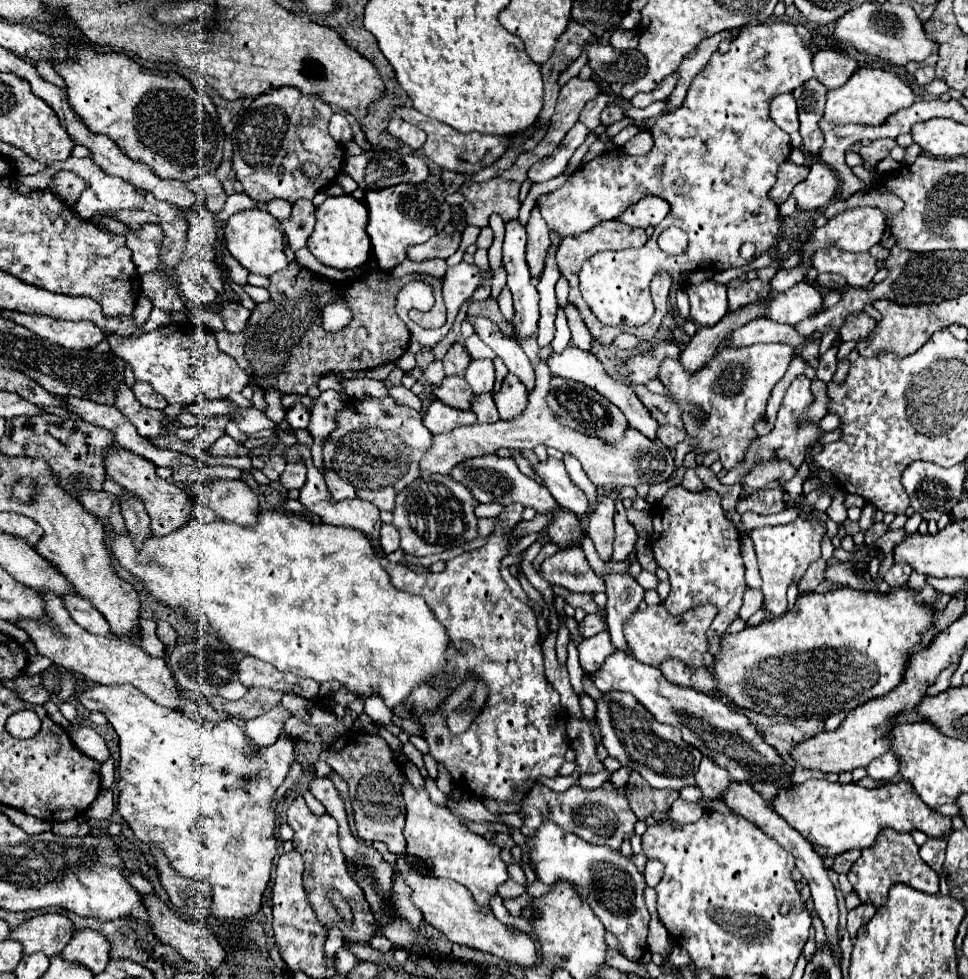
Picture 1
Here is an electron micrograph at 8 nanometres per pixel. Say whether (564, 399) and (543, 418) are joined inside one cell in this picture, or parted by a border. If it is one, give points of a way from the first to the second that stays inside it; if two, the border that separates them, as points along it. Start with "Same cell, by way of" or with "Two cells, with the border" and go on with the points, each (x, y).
Two cells, with the border (552, 375), (550, 389), (548, 389), (548, 394), (545, 398), (547, 406), (553, 411), (555, 420), (558, 420), (559, 424), (585, 434)

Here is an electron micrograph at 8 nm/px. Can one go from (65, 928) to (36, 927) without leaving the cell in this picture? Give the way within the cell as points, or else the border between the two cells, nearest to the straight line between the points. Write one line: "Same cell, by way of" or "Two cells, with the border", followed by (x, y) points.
Same cell, by way of (62, 923)

